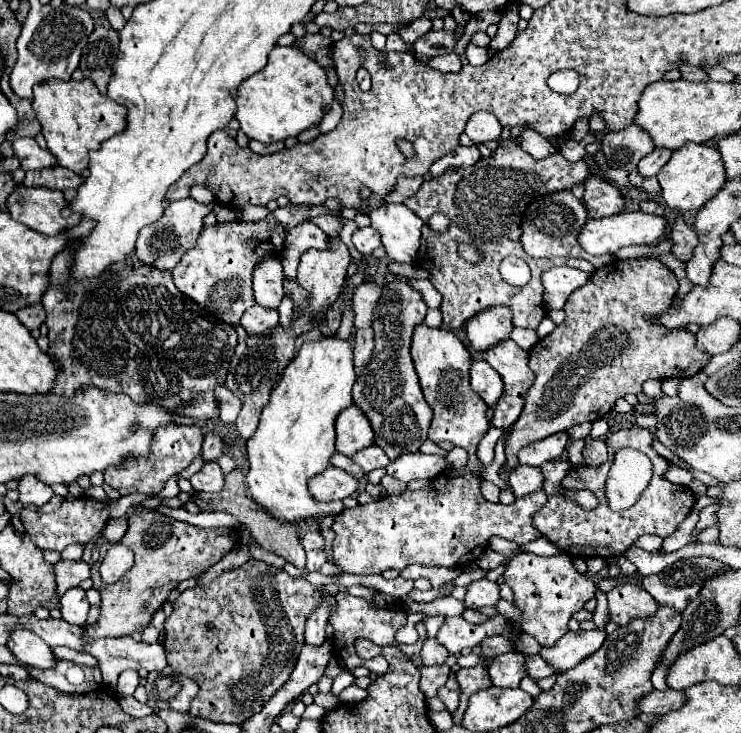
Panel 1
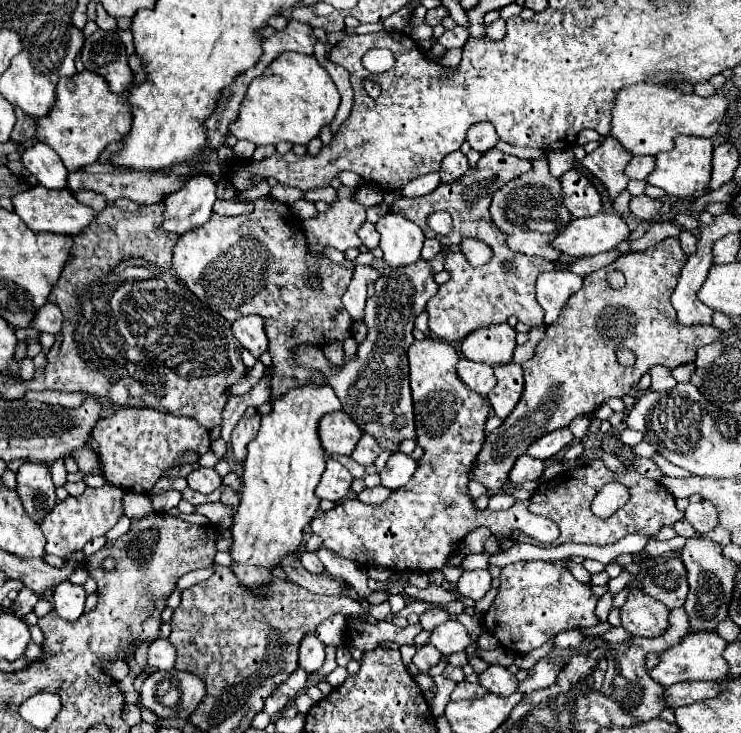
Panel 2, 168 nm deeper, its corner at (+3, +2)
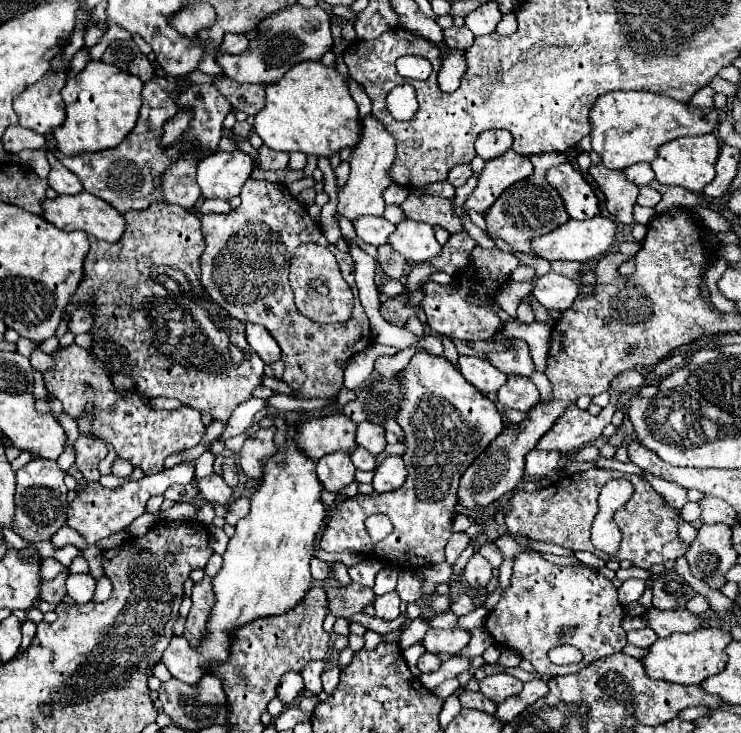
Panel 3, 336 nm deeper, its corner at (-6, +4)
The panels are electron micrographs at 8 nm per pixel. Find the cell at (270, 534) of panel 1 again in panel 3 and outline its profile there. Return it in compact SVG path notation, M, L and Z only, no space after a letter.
M359 585L349 587L327 587L327 599L331 603L331 613L335 617L353 617L355 613L363 613L367 605L373 605L375 593L371 589L361 589Z

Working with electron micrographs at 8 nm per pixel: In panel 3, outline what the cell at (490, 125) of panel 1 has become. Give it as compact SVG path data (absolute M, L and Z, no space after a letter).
M493 129L479 135L479 139L475 141L475 151L481 159L489 161L503 155L507 149L511 149L511 143L513 143L513 137L509 131Z

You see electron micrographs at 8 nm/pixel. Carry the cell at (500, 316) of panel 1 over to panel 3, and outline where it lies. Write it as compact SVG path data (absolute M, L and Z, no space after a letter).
M495 337L501 343L511 343L513 349L509 351L499 351L499 353L487 353L489 363L497 367L505 375L521 375L529 377L535 371L533 359L529 355L529 347L523 341L517 339L505 339L505 337Z

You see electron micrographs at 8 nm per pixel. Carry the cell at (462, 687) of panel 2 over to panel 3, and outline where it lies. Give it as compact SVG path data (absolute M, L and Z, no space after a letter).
M465 691L461 697L461 707L465 709L477 709L477 711L483 711L483 713L495 713L497 709L497 703L489 701L487 697L483 697L483 693L477 693L477 691Z

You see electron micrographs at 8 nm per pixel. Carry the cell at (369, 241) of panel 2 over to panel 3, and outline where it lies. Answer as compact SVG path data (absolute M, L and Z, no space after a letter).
M357 217L353 221L353 229L359 239L371 245L387 243L387 237L395 231L395 225L389 223L385 217Z

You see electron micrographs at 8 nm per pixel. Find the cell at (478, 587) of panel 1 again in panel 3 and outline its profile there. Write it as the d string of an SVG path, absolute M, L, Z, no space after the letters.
M477 553L467 561L467 565L463 569L463 577L469 583L469 587L479 587L479 585L487 585L489 583L491 571L493 571L491 563Z

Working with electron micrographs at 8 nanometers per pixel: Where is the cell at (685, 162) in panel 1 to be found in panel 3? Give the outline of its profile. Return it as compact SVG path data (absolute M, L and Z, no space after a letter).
M713 133L709 135L699 135L699 137L683 137L683 139L673 139L657 149L657 157L651 163L651 169L657 175L657 181L663 185L681 185L689 191L703 191L707 183L713 181L715 177L715 161L719 155L719 143Z

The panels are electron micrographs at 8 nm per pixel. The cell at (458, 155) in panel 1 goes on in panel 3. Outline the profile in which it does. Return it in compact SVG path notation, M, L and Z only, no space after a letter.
M457 165L457 167L453 167L453 171L449 171L449 183L453 185L453 187L461 187L461 185L465 185L467 183L467 179L471 177L473 173L471 173L471 165Z

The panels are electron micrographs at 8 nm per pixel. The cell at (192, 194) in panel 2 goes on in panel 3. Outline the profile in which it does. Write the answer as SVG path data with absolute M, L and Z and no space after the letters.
M241 149L217 151L197 167L197 183L205 199L231 199L241 193L243 183L249 179L255 159Z

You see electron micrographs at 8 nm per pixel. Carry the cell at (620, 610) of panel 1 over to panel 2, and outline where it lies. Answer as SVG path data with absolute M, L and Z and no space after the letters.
M634 587L630 589L628 599L620 609L620 619L622 627L630 635L656 637L668 627L668 613L670 611L660 601L644 595L644 591Z

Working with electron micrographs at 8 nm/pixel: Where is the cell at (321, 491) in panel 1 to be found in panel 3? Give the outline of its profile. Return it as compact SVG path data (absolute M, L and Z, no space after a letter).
M329 453L317 461L317 477L327 491L337 493L351 481L355 481L355 465L351 463L349 453Z

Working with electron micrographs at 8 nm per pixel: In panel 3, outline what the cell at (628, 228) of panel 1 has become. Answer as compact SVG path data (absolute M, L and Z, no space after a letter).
M597 215L585 221L569 219L565 225L553 229L551 233L535 237L531 241L531 251L537 257L547 259L547 261L589 261L589 259L595 259L607 253L607 249L615 241L615 233L617 233L617 225L611 219L607 219L605 215Z

